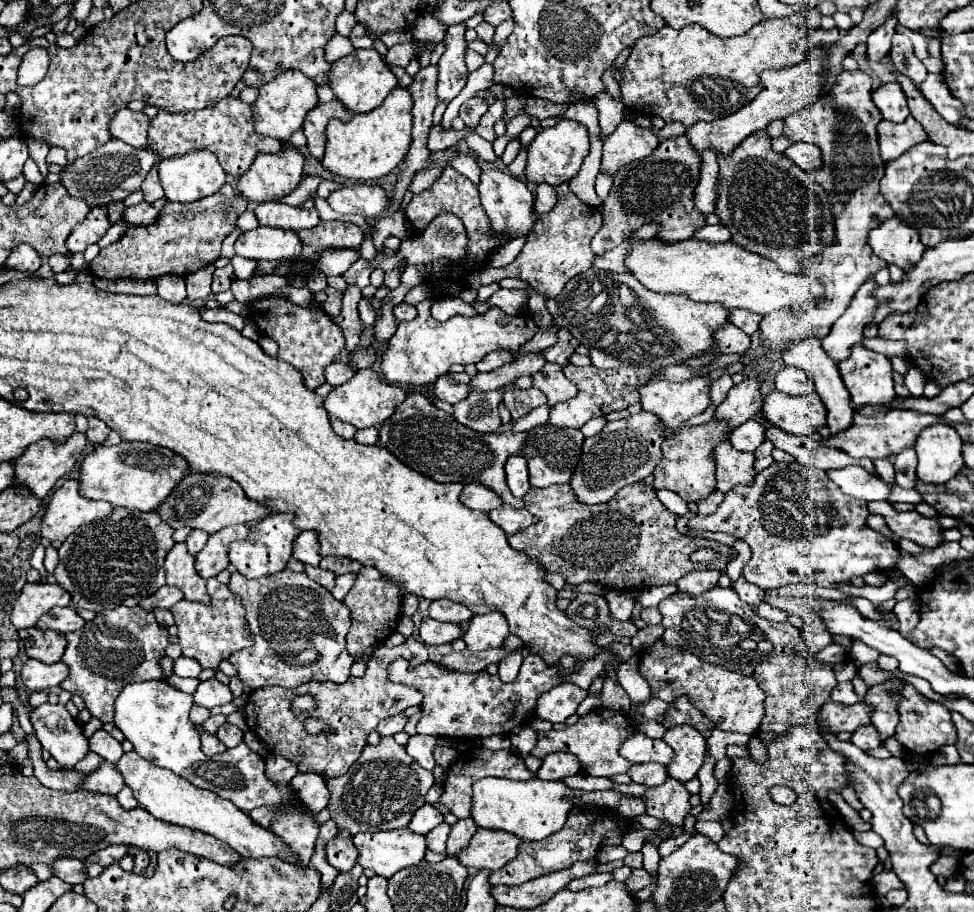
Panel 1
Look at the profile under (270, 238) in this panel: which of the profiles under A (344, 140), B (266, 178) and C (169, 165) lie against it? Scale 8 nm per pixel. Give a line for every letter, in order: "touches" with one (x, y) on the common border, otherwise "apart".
A: apart
B: apart
C: apart

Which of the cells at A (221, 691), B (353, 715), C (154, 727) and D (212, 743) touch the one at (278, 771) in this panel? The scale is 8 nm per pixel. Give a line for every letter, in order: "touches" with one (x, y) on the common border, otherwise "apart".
A: apart
B: touches (288, 759)
C: touches (269, 777)
D: apart

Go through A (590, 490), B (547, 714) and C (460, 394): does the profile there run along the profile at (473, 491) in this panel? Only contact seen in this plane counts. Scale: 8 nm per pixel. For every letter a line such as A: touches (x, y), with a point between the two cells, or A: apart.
A: apart
B: apart
C: apart

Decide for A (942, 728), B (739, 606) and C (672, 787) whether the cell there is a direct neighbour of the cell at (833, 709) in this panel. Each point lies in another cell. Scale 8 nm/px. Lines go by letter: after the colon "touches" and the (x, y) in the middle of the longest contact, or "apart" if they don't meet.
A: apart
B: touches (819, 709)
C: apart

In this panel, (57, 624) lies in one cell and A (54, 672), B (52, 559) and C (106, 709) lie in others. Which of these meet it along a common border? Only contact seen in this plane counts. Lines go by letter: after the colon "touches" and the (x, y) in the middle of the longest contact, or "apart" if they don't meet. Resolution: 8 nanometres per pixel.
A: apart
B: apart
C: touches (76, 629)

